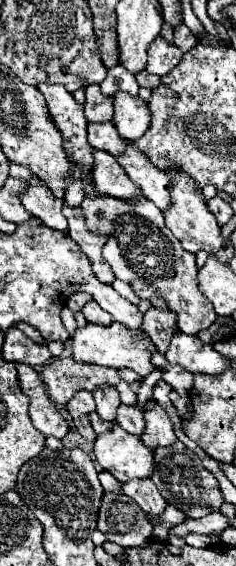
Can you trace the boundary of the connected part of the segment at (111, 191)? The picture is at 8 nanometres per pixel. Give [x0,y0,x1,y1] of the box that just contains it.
[92,151,142,201]

